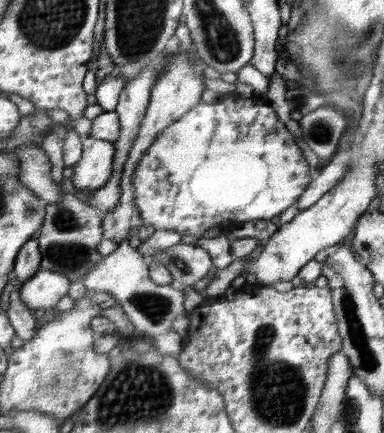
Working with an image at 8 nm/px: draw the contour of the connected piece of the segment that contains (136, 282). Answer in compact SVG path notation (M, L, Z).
M139 228L131 230L113 253L102 257L100 264L90 269L84 284L89 290L113 296L135 326L136 333L152 339L160 354L173 354L178 358L185 340L174 331L172 322L178 315L190 313L184 309L184 291L176 284L159 285L149 278L149 261L139 248L129 244L130 238L139 233Z

